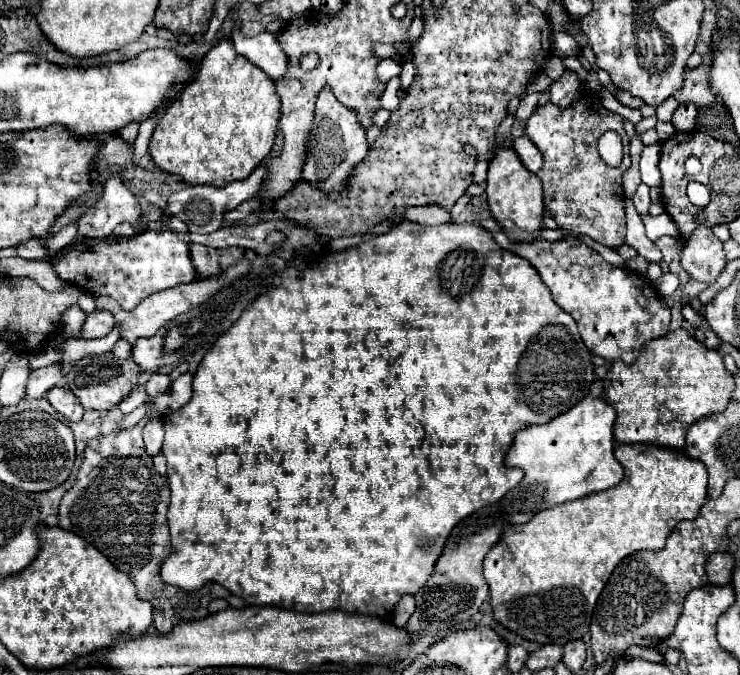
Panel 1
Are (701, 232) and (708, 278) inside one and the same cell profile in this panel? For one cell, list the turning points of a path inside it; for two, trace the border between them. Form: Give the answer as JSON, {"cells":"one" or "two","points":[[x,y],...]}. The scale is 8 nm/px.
{"cells":"one","points":[[706,277]]}

